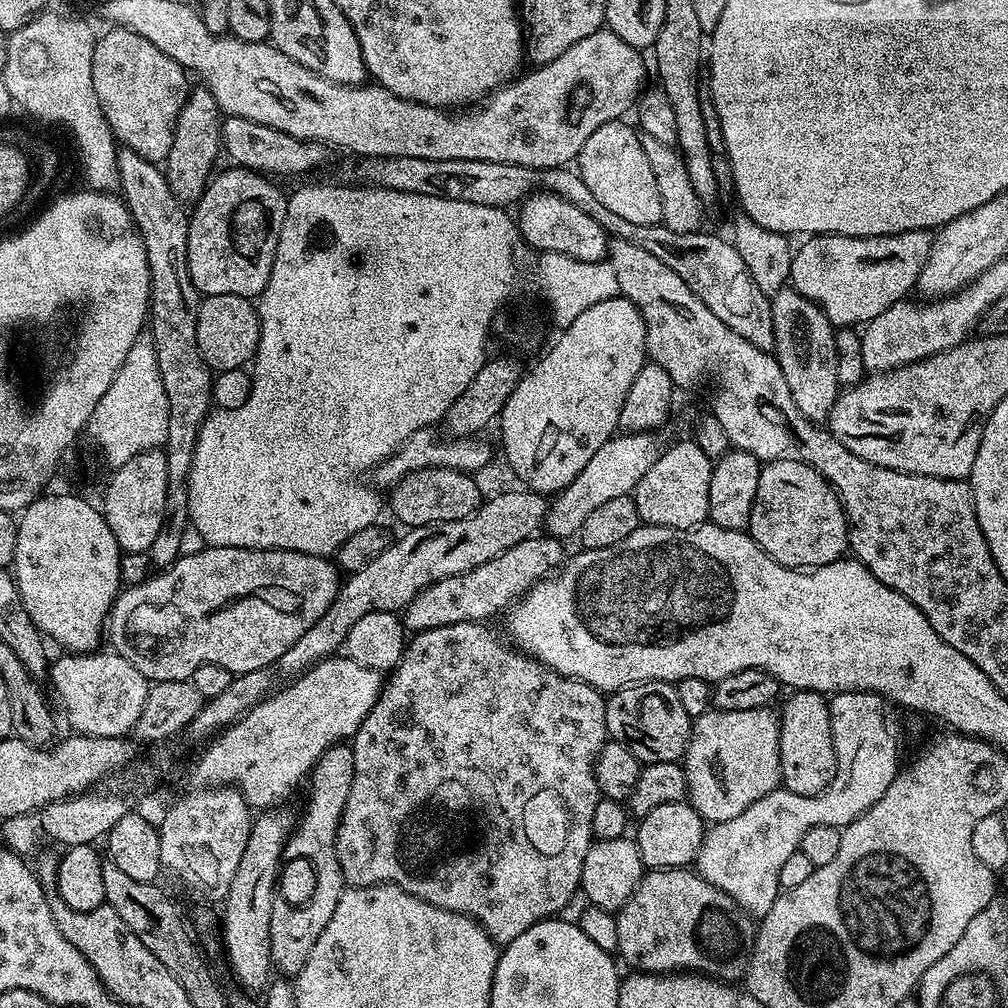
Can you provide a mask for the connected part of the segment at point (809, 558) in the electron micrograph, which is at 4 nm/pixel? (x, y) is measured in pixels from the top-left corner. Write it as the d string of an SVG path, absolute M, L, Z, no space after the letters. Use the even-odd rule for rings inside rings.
M770 460L761 467L758 494L754 498L747 531L763 552L788 568L821 568L841 559L848 548L848 520L844 517L838 494L828 485L826 478L818 474L818 470L793 460Z

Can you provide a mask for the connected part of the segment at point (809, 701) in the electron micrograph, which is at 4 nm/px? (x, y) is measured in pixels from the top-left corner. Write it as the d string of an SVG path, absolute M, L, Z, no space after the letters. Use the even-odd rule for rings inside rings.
M796 690L791 693L792 696L784 704L784 709L779 709L780 717L780 778L783 787L789 788L794 794L802 794L803 796L816 796L821 792L828 783L834 778L836 773L836 751L834 750L834 742L830 734L830 714L828 713L828 700L819 692L809 692L807 690Z

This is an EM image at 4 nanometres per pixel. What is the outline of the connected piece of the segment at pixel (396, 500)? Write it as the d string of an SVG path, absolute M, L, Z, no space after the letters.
M427 468L408 472L406 478L398 481L390 490L392 512L408 530L473 516L482 503L476 479L475 475L449 468Z

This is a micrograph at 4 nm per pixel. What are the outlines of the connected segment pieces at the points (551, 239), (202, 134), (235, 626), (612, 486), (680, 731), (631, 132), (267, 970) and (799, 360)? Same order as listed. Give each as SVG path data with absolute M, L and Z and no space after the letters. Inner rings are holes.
M536 190L519 205L518 210L520 210L520 216L518 215L518 232L522 237L523 243L525 240L530 247L540 248L539 251L541 253L557 252L558 254L566 254L578 262L598 262L607 257L610 243L609 235L585 211L578 210L570 202L563 200L562 197L558 197L552 192Z
M193 87L188 93L188 101L184 103L176 119L176 129L172 131L172 145L166 161L168 185L180 201L195 202L208 187L209 179L217 167L216 159L221 159L222 156L221 123L222 113L218 102L214 102L214 94L210 94L206 87Z
M209 546L201 547L201 549L201 552L181 554L168 568L157 571L155 573L157 576L155 574L149 575L140 584L125 587L115 602L112 603L112 609L108 611L106 640L107 643L108 640L112 643L109 644L111 651L116 652L122 658L126 658L126 662L130 662L130 666L134 666L134 670L138 670L138 674L142 674L150 682L191 680L194 670L198 670L198 666L203 664L222 666L226 671L233 674L262 670L266 666L274 664L278 658L282 658L282 654L286 654L286 650L290 650L290 646L294 646L294 642L298 642L298 638L302 638L302 634L306 634L306 630L310 630L310 626L314 626L314 622L318 622L318 618L322 618L322 614L326 614L330 602L334 602L342 583L341 573L335 563L326 556L311 556L309 553L292 552L286 549L216 548Z
M634 432L617 434L605 442L595 452L594 458L590 458L590 462L582 466L582 474L578 474L578 478L574 478L574 482L570 482L570 486L551 501L546 517L547 535L557 538L575 537L582 522L586 522L587 516L593 510L598 510L598 506L610 502L610 498L622 498L635 493L646 470L650 470L650 466L654 466L654 462L660 457L662 444L654 437L655 435L646 432Z
M646 680L642 684L628 684L624 688L619 688L617 692L611 693L606 700L606 726L608 727L608 735L615 743L626 746L626 750L630 750L630 754L634 754L636 759L644 764L657 764L658 762L677 763L683 757L684 751L688 748L688 739L692 733L693 717L686 714L686 710L682 707L682 702L678 699L675 683L667 680Z
M623 119L612 120L598 126L598 130L586 138L586 146L582 146L578 157L578 173L586 182L587 189L611 213L632 223L661 223L662 198L658 198L658 182L650 170L646 150L642 150L640 132L633 125L632 129L624 123Z
M264 810L253 819L242 862L238 862L234 882L230 882L230 890L222 901L222 952L228 955L228 968L233 978L248 994L267 989L274 976L270 954L270 914L274 910L276 881L282 867L284 846L294 824L294 820L280 811Z
M786 286L771 297L774 355L782 367L790 394L804 417L823 423L840 393L837 374L837 350L834 326L812 300Z

